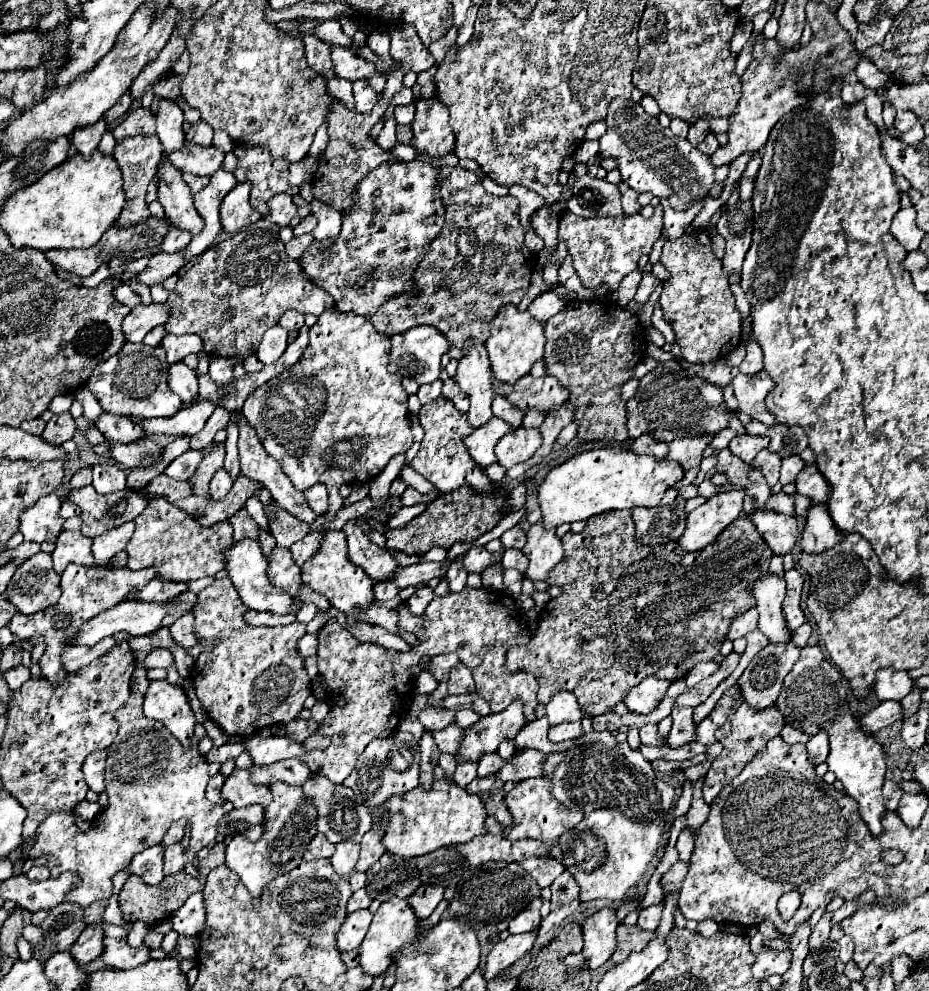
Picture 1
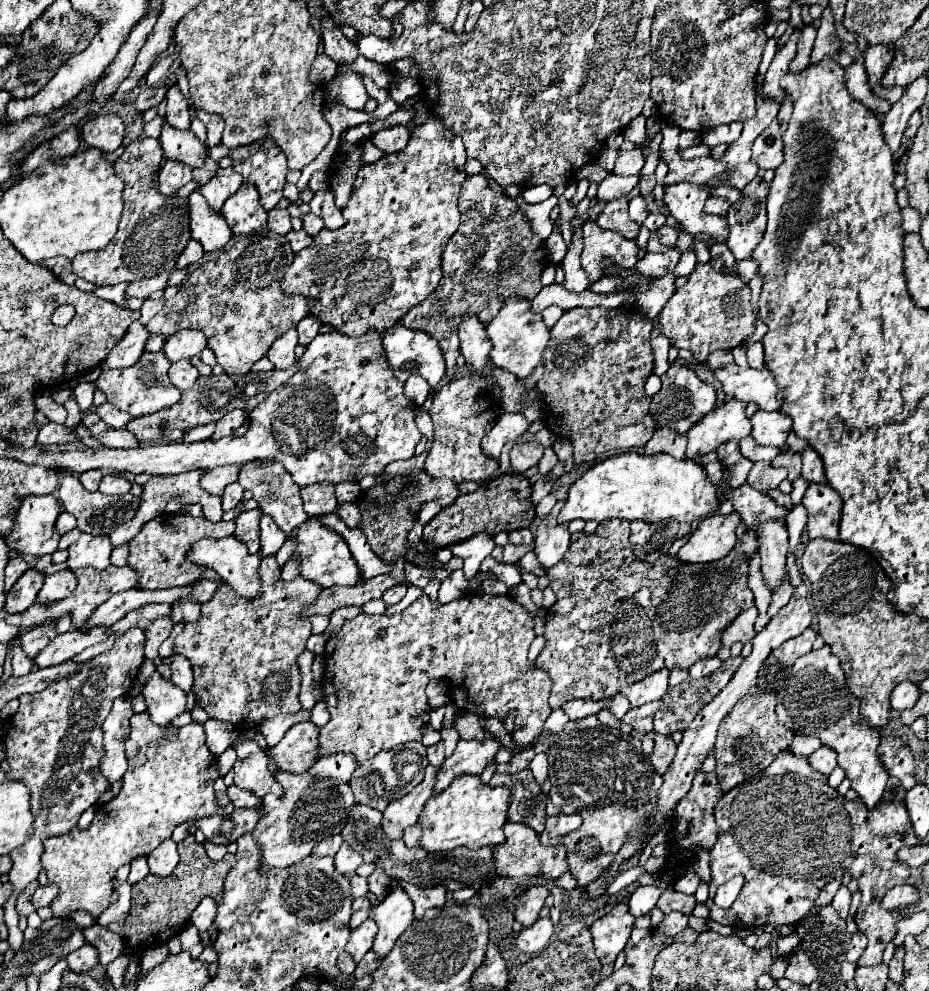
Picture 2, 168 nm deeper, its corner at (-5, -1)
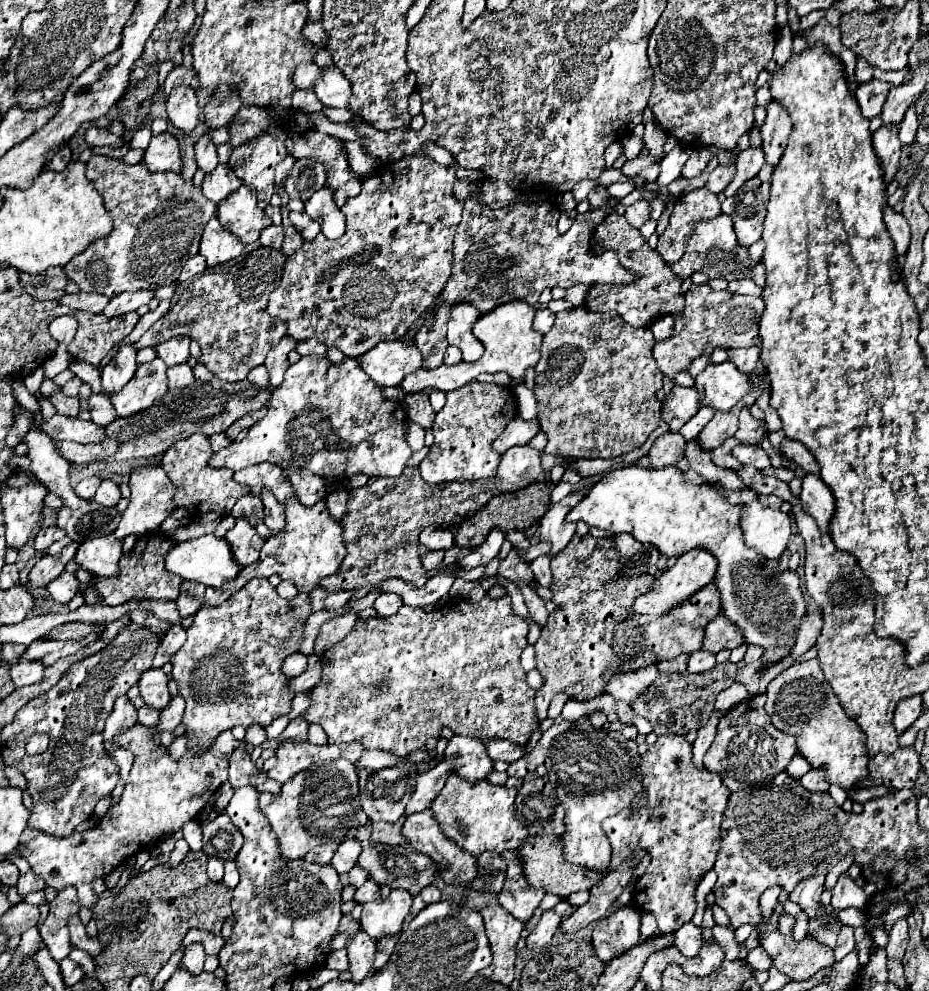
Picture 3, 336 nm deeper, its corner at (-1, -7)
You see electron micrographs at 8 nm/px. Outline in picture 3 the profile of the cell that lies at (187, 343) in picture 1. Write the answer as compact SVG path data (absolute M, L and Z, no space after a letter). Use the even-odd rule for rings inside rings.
M173 337L169 341L163 341L155 351L165 361L167 367L173 367L179 363L187 363L187 359L191 357L189 343L191 343L189 337Z

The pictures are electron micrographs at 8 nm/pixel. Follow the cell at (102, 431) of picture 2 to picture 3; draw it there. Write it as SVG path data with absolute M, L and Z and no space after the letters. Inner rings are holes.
M53 415L51 419L41 423L41 429L51 437L59 441L75 441L75 443L103 443L105 441L105 429L97 427L93 421L81 421L81 419L67 419L63 415Z

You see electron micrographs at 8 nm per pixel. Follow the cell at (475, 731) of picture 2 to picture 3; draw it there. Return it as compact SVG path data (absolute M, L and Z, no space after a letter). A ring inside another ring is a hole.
M487 739L485 751L489 753L489 757L493 761L507 761L507 763L513 763L513 761L521 759L521 755L525 755L525 749L509 743L509 741L503 741L503 739Z

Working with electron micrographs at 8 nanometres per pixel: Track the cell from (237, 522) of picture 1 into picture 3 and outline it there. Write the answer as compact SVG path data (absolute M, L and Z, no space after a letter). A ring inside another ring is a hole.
M237 519L235 521L235 527L231 527L225 535L231 551L233 551L233 557L237 559L239 565L251 565L259 559L259 551L263 547L263 539L261 535L255 531L255 527L245 521L245 519Z

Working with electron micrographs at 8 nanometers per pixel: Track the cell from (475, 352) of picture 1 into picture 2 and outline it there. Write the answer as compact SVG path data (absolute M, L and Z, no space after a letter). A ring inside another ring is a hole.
M473 315L463 317L463 321L459 323L459 341L461 341L461 353L467 361L467 367L471 367L471 371L475 373L483 373L489 363L491 341L479 317Z

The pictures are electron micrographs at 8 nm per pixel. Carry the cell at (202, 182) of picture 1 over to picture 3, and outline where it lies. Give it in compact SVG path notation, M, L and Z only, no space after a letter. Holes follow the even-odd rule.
M203 135L197 143L195 143L195 161L197 161L197 169L209 173L213 171L219 161L217 161L217 147L207 139L207 135Z

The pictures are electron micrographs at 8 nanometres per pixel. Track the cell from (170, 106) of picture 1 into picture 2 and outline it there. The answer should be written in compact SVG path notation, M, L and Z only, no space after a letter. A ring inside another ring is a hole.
M173 85L167 93L167 123L177 129L189 129L191 125L191 109L183 93L177 85Z

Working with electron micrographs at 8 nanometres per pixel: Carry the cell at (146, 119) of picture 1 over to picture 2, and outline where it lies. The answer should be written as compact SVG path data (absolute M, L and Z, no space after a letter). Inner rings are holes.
M137 139L125 153L113 163L115 175L123 179L123 217L117 235L105 249L87 251L73 259L73 271L77 277L93 285L117 285L141 281L157 275L159 271L175 269L175 263L191 239L189 231L189 203L175 193L159 193L157 173L163 165L163 153L159 139Z

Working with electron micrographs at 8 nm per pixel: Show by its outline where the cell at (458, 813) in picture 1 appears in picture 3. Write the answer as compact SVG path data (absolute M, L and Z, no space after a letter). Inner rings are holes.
M451 773L443 791L429 807L447 839L457 843L461 849L469 851L473 857L479 857L485 851L501 853L505 849L517 849L527 839L527 829L515 819L515 801L517 789L507 789L501 785L491 785L487 781L469 783L467 779Z

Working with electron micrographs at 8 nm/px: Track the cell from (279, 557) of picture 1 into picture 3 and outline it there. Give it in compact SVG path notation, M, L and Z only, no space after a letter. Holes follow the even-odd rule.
M251 579L223 605L203 605L195 613L187 641L171 657L171 677L187 701L183 723L191 735L189 747L203 747L221 731L237 725L259 723L267 727L291 711L293 693L287 691L287 677L281 667L287 655L299 651L309 615L309 593L297 593L293 601L281 599L267 579Z

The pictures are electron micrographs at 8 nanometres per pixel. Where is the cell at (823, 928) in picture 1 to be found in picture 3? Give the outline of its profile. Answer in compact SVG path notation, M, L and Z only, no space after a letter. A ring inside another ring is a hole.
M841 875L837 885L833 887L833 897L831 897L831 907L841 911L841 909L847 909L847 907L857 907L857 909L863 909L865 903L867 903L867 895L863 893L863 889L853 881L849 879L847 875Z

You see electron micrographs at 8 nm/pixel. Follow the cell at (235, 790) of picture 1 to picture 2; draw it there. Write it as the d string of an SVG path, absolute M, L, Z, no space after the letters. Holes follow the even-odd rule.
M239 739L235 743L237 761L233 767L235 773L235 785L241 789L251 789L257 793L257 797L263 797L267 793L275 793L281 797L283 787L277 783L275 775L269 771L267 753L255 743L255 741L243 741Z

